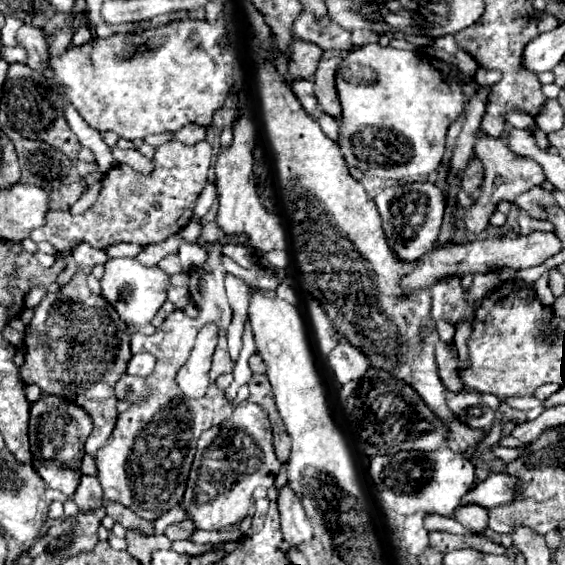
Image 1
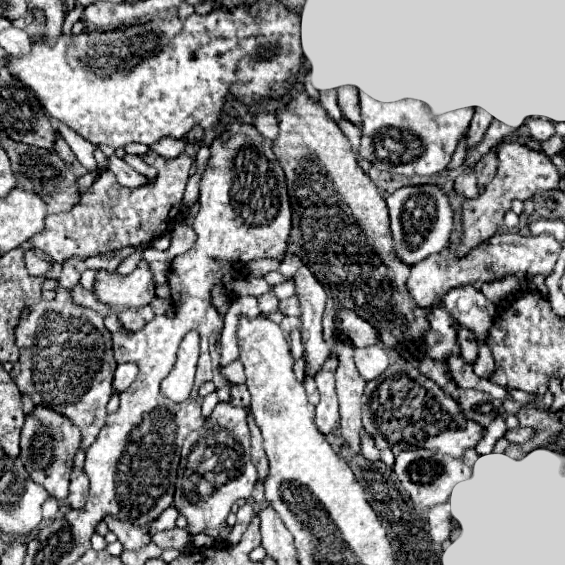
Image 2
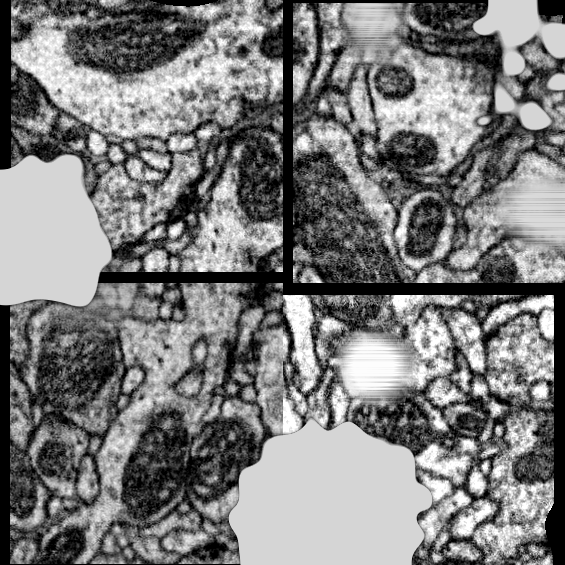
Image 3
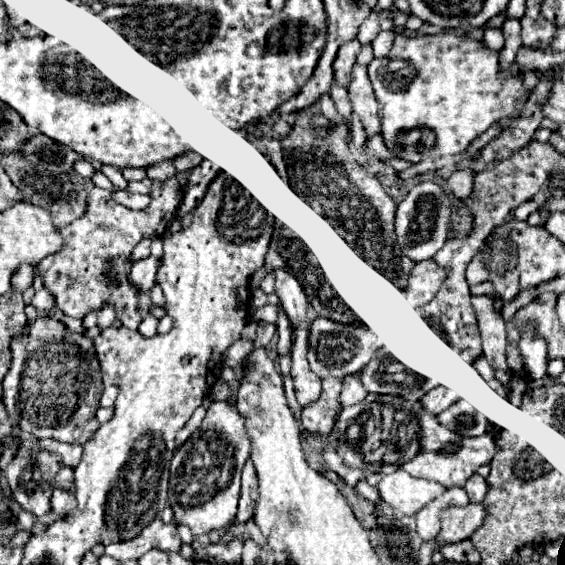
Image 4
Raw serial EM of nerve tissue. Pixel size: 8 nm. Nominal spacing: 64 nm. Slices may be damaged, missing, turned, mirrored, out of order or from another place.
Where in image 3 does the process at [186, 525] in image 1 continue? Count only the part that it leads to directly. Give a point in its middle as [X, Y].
[181, 542]

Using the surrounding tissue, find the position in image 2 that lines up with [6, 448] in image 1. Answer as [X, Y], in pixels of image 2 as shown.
[0, 450]

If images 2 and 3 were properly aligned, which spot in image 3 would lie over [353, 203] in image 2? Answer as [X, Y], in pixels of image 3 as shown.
[363, 205]

